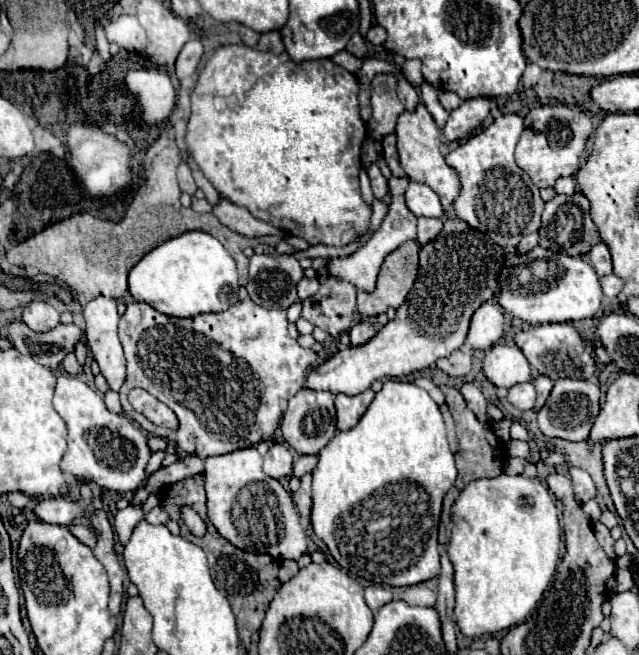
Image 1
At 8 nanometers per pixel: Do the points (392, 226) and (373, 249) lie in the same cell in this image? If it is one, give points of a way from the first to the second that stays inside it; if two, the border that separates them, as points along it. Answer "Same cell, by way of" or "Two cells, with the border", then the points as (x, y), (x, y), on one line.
Same cell, by way of (381, 235)

